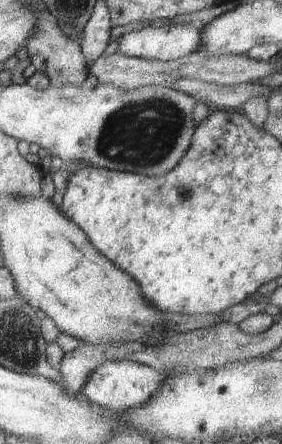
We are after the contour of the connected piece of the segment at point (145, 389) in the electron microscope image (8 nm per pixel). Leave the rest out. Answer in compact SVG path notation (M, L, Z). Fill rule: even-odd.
M109 360L100 363L88 375L83 384L81 395L93 403L124 410L145 403L157 390L166 375L155 371L148 365L131 360Z

